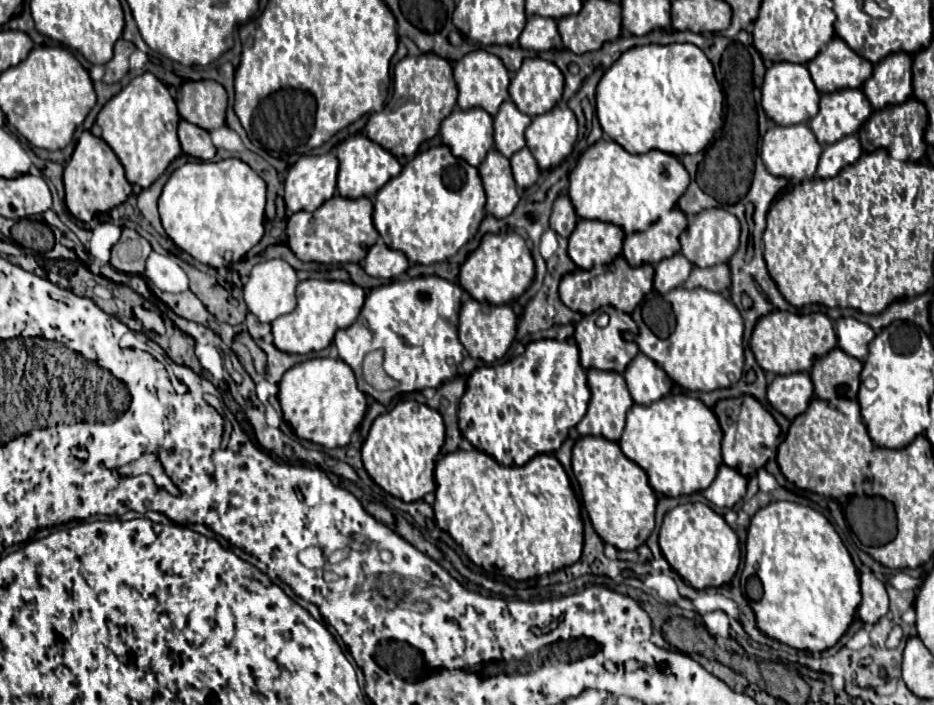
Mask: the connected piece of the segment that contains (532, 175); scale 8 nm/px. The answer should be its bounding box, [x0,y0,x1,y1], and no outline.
[510,147,540,189]

